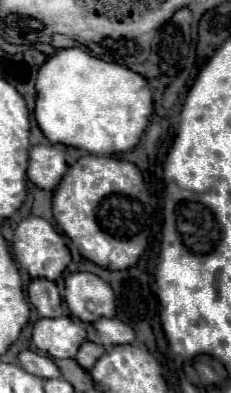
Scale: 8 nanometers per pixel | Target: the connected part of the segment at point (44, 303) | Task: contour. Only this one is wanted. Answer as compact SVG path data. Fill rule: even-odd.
M44 278L33 279L27 293L30 304L41 318L56 318L62 315L61 297L55 282Z

